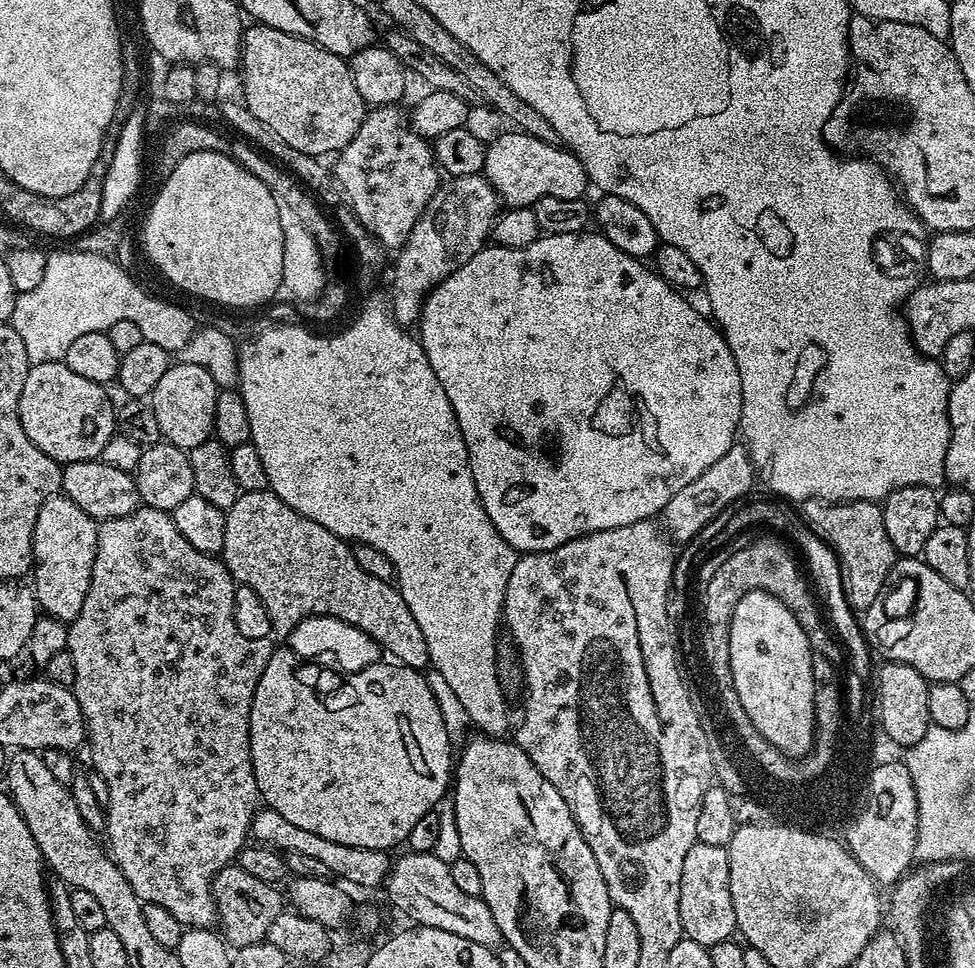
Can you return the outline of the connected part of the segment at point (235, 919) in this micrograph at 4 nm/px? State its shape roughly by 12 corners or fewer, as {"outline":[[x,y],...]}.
{"outline":[[239,866],[212,880],[233,949],[261,943],[286,900]]}

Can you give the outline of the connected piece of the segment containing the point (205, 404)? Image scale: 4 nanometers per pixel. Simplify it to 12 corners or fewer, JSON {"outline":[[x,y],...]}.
{"outline":[[173,363],[150,405],[165,441],[213,439],[217,384],[201,366]]}

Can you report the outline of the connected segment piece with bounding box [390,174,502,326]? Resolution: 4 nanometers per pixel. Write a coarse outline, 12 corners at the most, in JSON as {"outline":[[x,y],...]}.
{"outline":[[445,179],[391,265],[393,320],[489,243],[500,195]]}

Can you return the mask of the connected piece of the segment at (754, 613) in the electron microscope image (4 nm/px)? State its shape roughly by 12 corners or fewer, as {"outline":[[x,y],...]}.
{"outline":[[754,590],[730,622],[732,685],[791,758],[816,743],[806,630]]}

